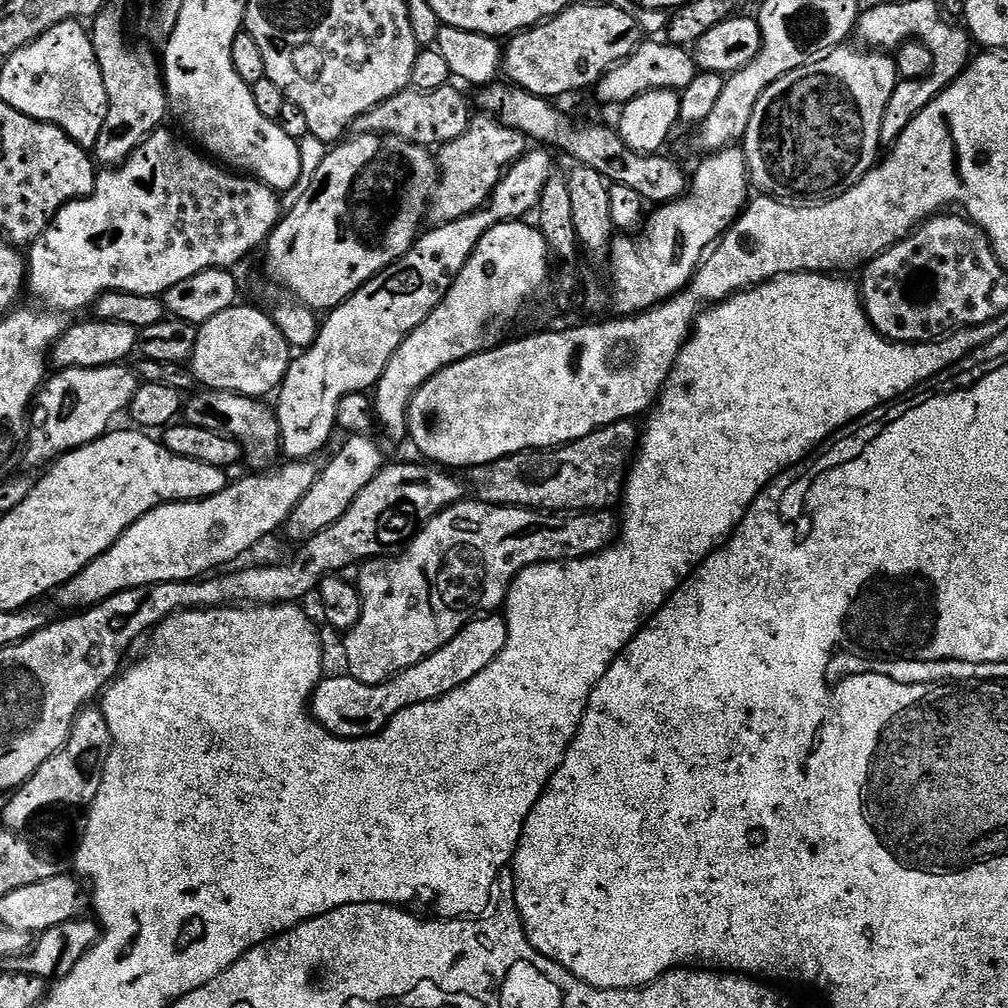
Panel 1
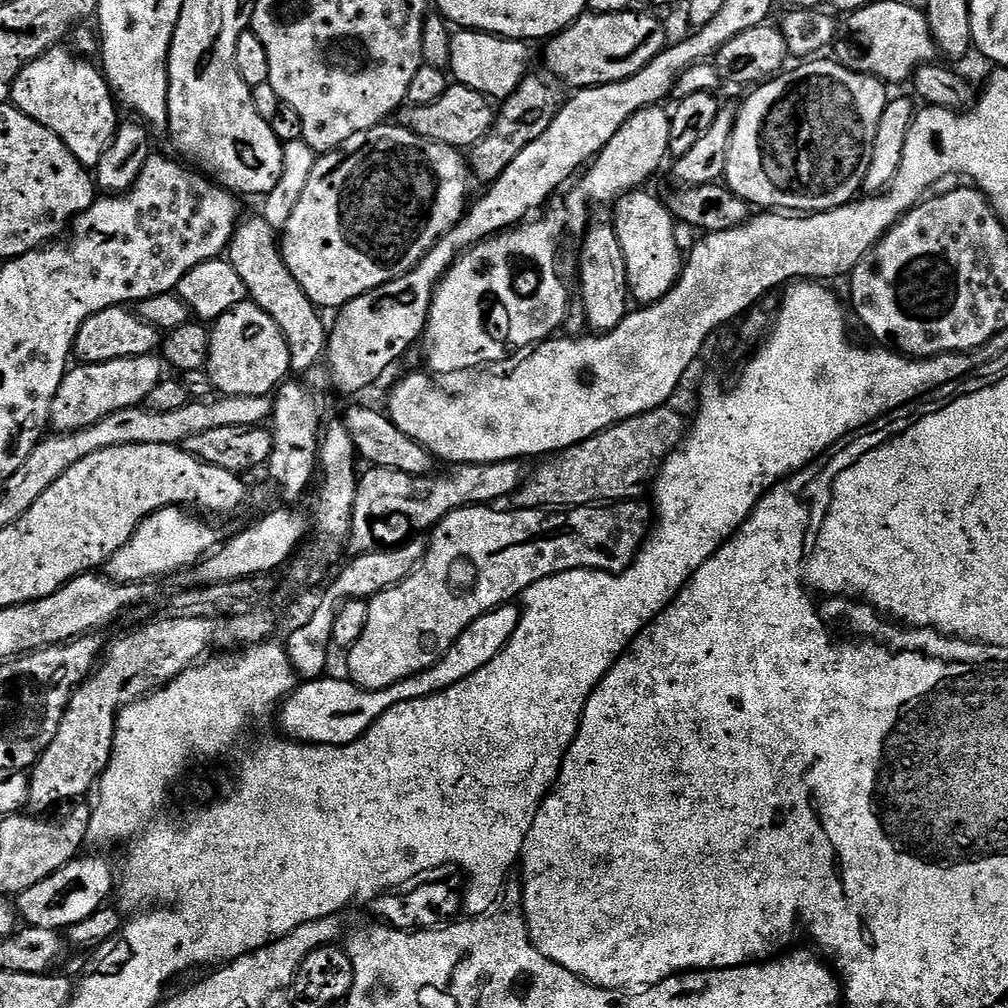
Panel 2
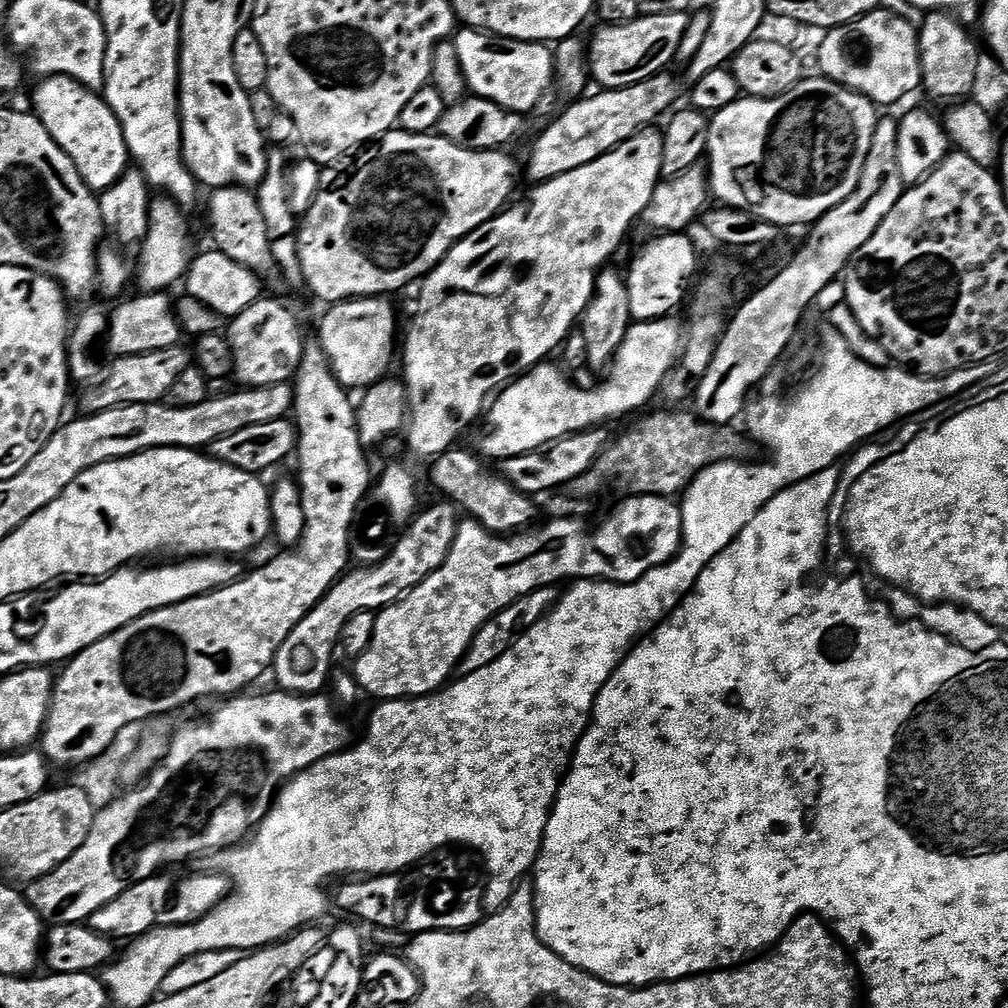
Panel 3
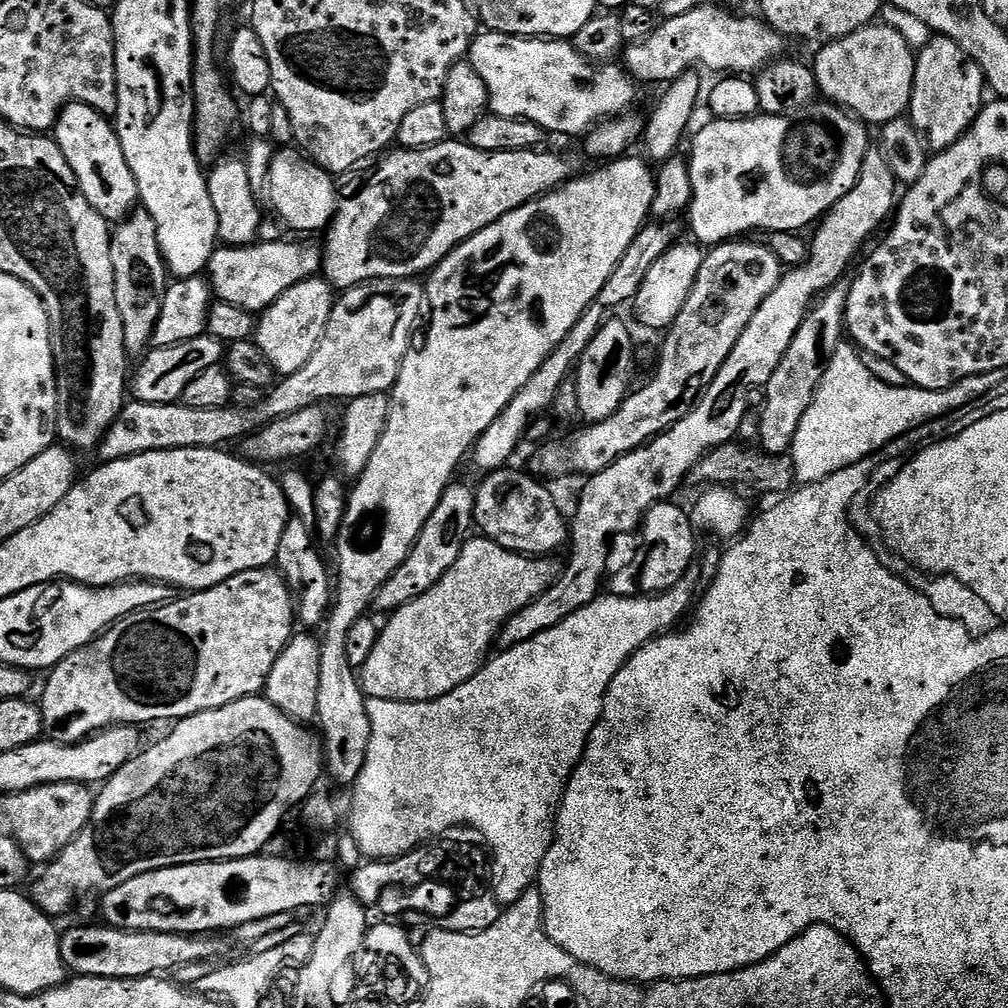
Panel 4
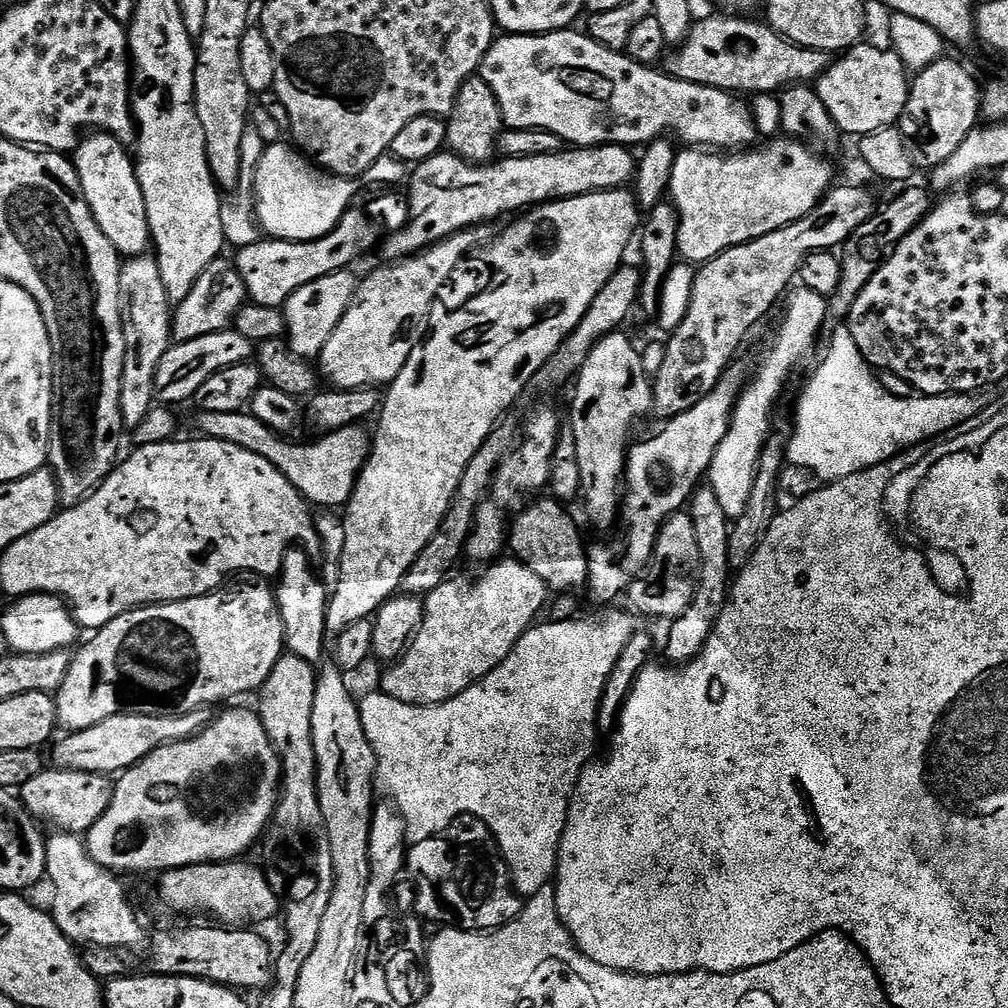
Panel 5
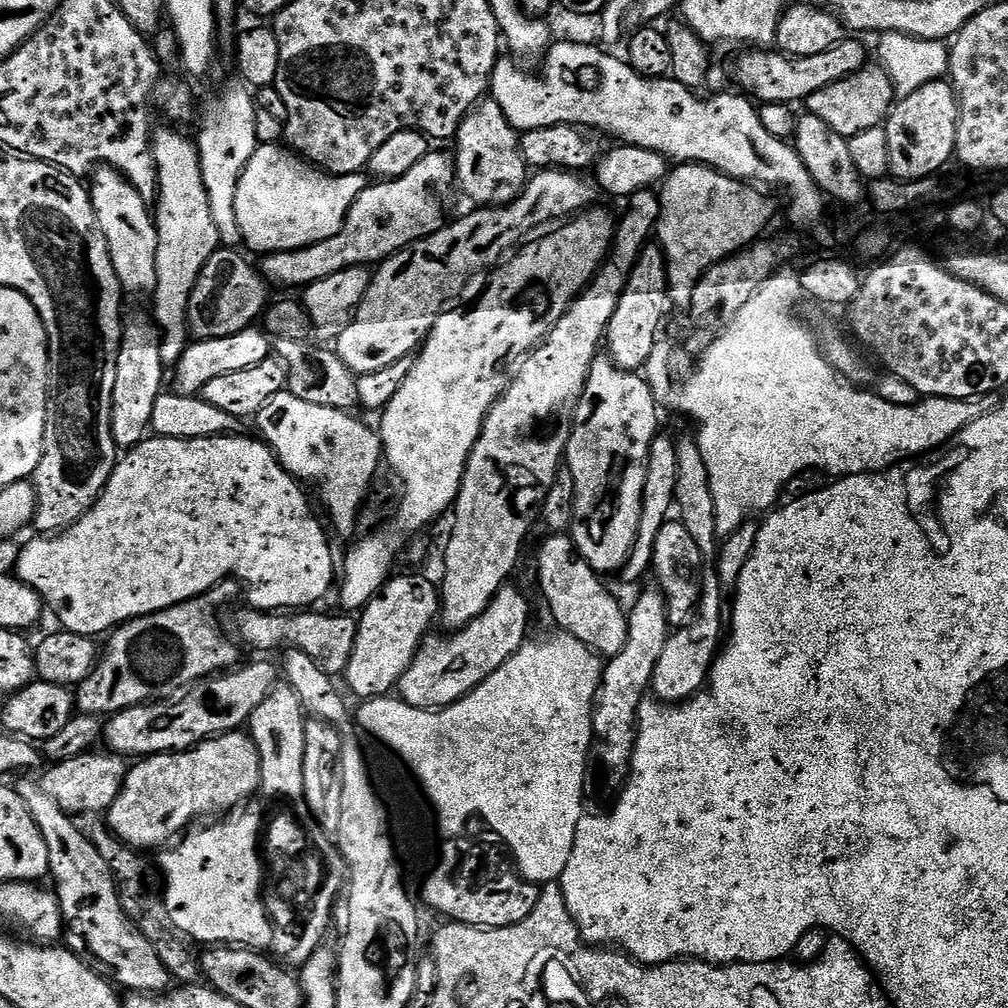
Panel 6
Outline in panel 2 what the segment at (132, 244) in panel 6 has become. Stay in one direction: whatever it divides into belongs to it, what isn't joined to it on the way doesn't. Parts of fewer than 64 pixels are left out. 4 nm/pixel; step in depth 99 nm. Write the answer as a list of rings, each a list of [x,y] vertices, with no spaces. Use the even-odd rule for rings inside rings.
[[[64,46],[42,53],[18,74],[12,84],[10,100],[30,118],[50,129],[74,154],[78,163],[92,170],[116,134],[118,104],[103,71],[84,60],[87,59],[83,55],[72,50],[67,52]]]

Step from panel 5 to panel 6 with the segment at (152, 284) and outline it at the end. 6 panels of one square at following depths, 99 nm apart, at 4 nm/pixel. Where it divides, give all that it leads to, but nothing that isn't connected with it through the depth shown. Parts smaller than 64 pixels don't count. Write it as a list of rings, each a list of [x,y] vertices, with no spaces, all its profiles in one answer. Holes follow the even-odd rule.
[[[151,315],[136,316],[125,323],[118,350],[118,374],[114,374],[114,402],[112,403],[112,433],[116,447],[120,450],[137,448],[149,439],[154,404],[157,402],[164,384],[166,365],[162,362],[160,349],[161,331]]]

